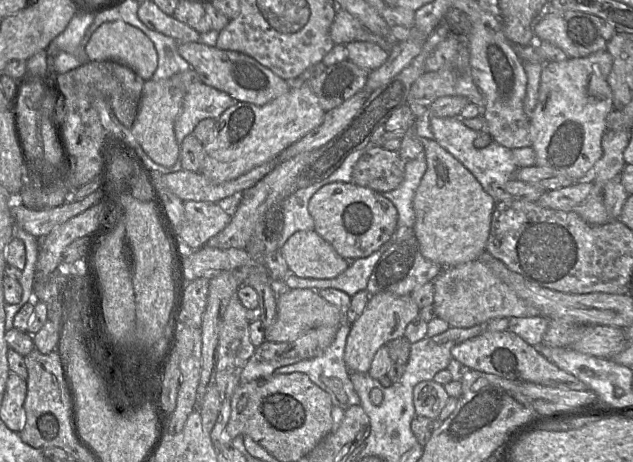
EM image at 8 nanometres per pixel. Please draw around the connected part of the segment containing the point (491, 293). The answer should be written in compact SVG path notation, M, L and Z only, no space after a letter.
M479 259L443 268L433 284L436 316L446 321L450 327L469 328L494 318L539 315L534 306L518 297Z

